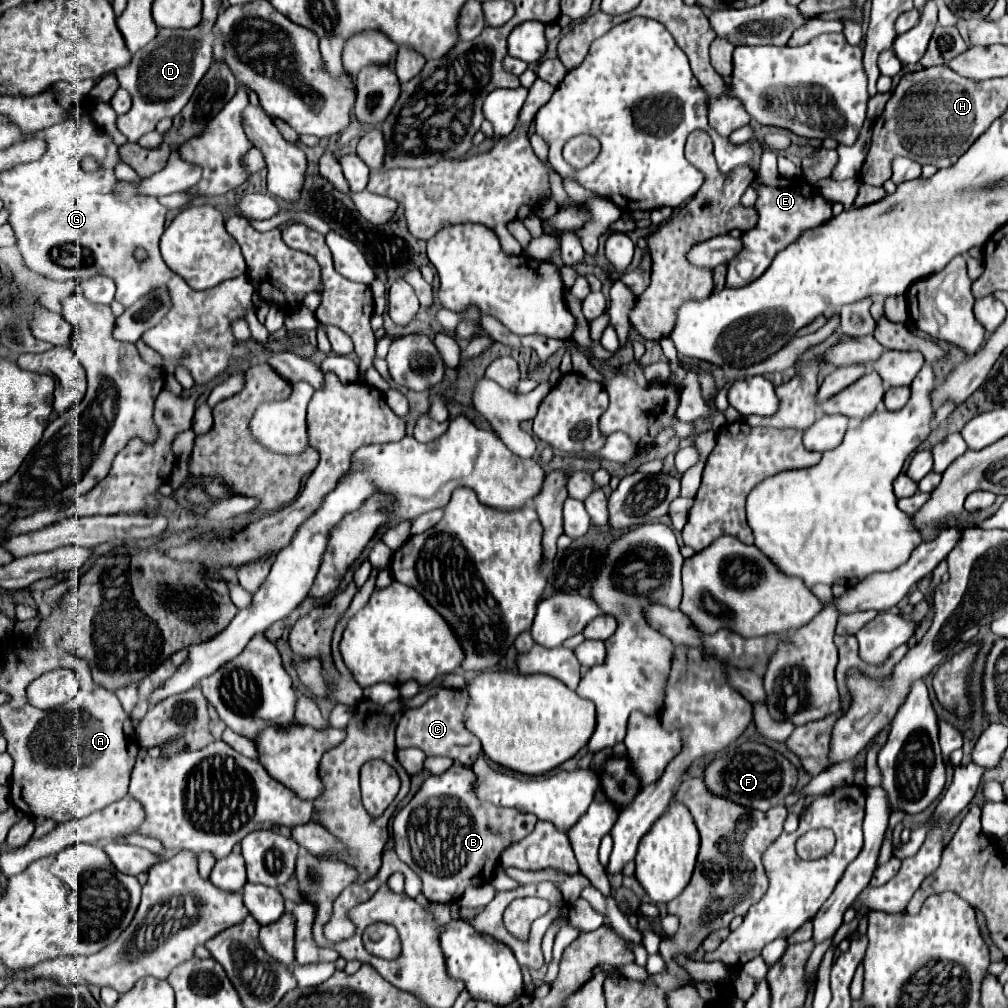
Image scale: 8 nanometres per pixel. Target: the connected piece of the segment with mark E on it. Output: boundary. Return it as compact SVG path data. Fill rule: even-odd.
M764 150L762 158L760 158L760 166L756 170L756 176L758 178L752 182L752 188L758 194L758 200L754 204L754 208L758 212L758 222L756 222L754 228L742 232L742 236L740 236L744 248L740 250L740 254L736 254L732 258L732 262L728 262L726 288L740 288L740 286L750 284L758 276L762 276L768 270L768 266L772 264L774 256L780 250L784 250L788 244L798 240L804 230L816 228L816 226L820 226L820 224L824 224L826 220L832 218L832 202L826 200L816 186L812 186L804 180L785 178L779 175L777 171L777 153L775 151ZM740 260L750 260L754 264L754 274L752 274L750 280L742 280L736 274L736 264Z

